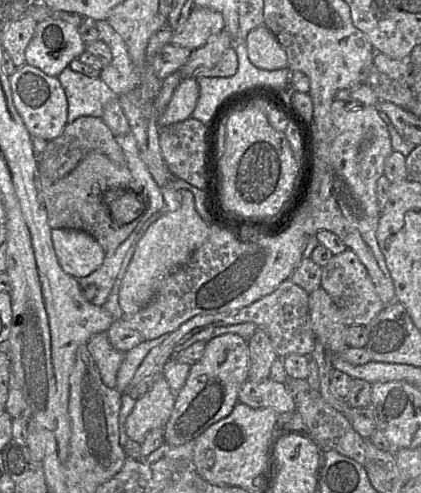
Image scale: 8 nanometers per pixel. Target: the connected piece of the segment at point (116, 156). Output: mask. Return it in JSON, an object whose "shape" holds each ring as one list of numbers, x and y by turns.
{"shape":[[83,116,70,124,66,124,62,133,57,138,48,141,44,151,37,155,39,156,37,157,37,164,41,185,51,185,55,181,64,178,92,151,104,154,118,165,126,166,124,152,102,118]]}

